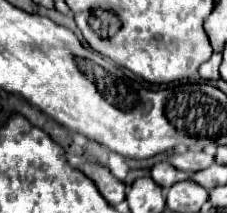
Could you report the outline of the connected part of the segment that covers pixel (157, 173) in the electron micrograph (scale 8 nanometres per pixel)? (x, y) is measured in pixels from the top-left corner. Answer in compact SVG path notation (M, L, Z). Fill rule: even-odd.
M162 161L162 163L156 163L156 165L150 169L150 177L152 177L162 189L170 189L174 183L184 181L184 179L188 179L190 175L186 175L186 173L174 169L170 163Z

